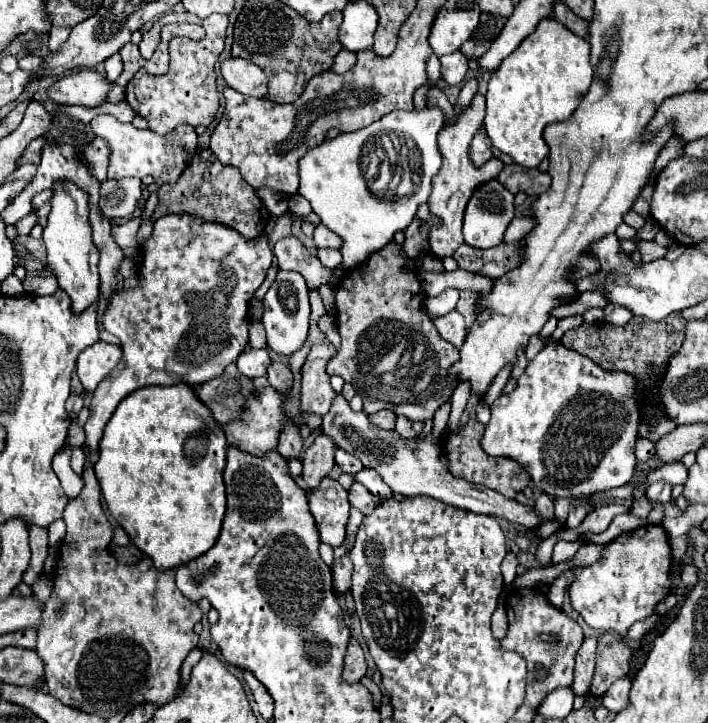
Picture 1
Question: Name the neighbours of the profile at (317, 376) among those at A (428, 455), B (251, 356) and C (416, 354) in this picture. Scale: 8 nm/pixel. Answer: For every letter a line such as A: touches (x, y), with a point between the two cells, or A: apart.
A: touches (330, 405)
B: apart
C: touches (327, 362)

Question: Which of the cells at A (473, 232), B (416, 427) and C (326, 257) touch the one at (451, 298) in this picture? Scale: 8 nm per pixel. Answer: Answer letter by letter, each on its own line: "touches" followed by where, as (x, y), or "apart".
A: apart
B: apart
C: apart

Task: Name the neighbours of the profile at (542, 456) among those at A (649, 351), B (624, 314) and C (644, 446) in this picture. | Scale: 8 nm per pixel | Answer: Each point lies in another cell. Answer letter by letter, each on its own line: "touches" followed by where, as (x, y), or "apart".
A: touches (603, 368)
B: apart
C: touches (634, 450)

